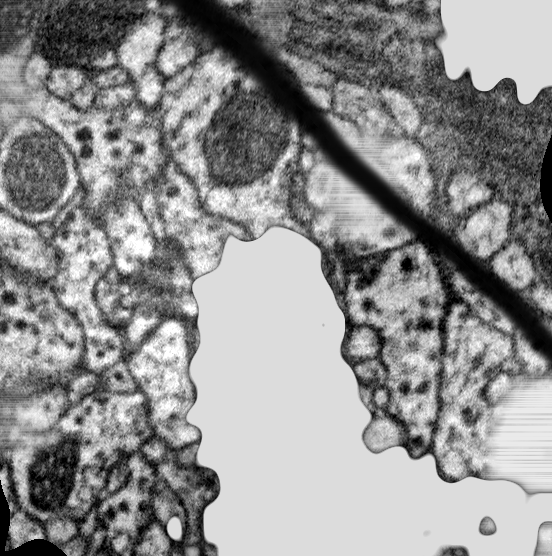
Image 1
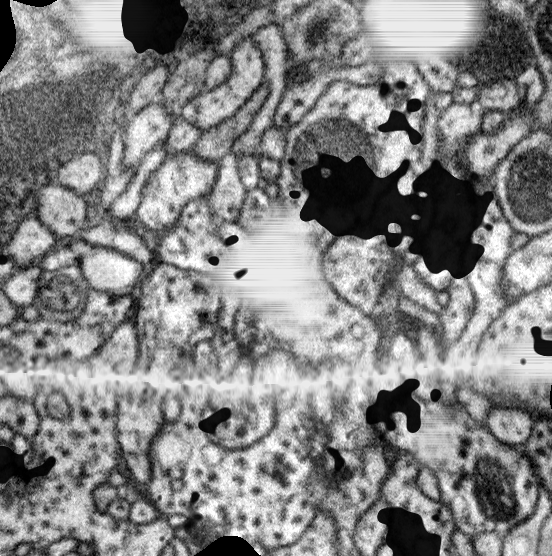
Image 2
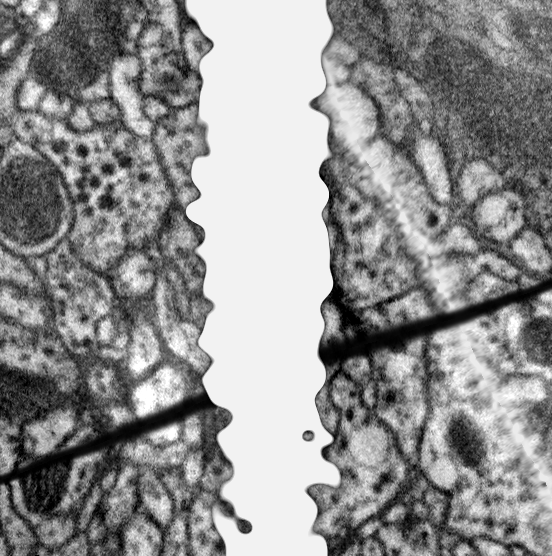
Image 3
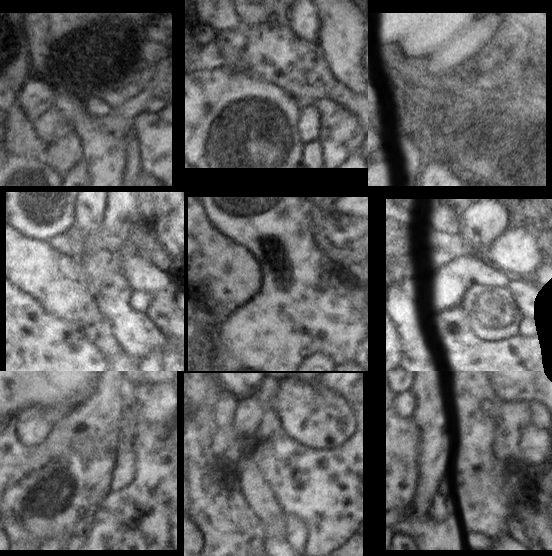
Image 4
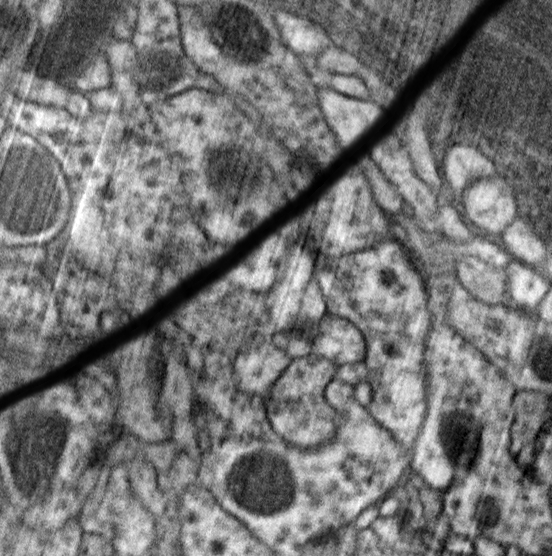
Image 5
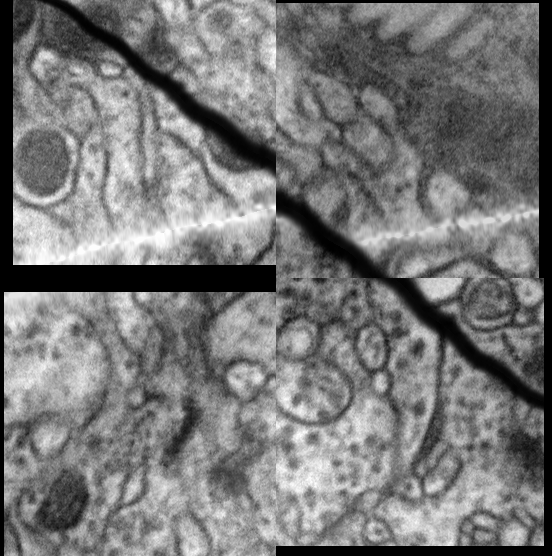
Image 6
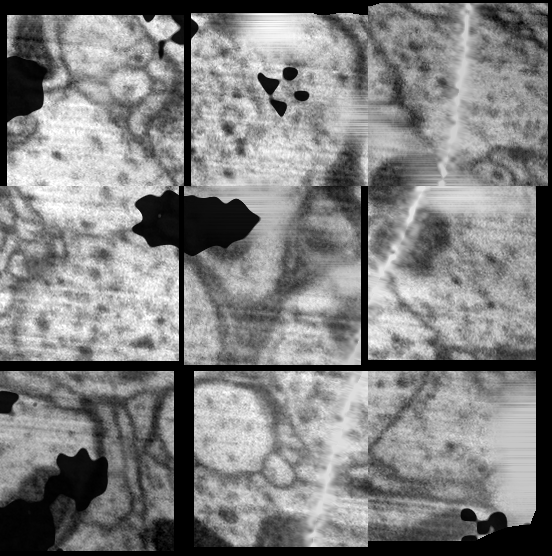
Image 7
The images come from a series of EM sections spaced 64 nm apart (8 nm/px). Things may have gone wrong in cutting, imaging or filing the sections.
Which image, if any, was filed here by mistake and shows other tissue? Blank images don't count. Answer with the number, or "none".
7

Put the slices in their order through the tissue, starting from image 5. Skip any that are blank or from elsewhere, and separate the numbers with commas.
5, 3, 1, 2, 6, 4

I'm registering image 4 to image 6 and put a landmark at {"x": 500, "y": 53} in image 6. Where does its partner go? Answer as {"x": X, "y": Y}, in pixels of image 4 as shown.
{"x": 494, "y": 60}

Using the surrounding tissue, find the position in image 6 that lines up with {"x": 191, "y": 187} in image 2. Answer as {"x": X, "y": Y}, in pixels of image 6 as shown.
{"x": 332, "y": 215}

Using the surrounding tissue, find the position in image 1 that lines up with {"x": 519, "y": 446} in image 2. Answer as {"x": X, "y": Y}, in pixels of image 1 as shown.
{"x": 27, "y": 440}

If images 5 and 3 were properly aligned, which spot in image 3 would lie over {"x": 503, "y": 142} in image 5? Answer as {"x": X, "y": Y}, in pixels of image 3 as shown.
{"x": 515, "y": 157}

